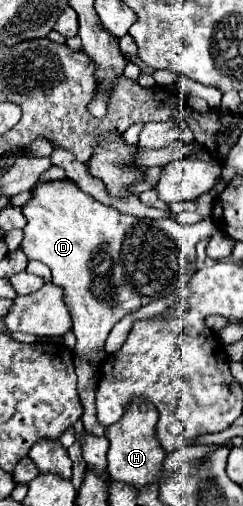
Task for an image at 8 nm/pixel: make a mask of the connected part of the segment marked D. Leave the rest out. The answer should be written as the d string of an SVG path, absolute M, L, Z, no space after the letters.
M52 180L40 182L32 190L30 200L22 206L22 214L28 220L24 226L24 240L22 252L30 260L44 262L52 272L52 282L64 288L64 300L72 312L76 334L76 352L88 360L92 366L98 366L104 360L102 350L108 332L120 322L126 314L136 312L140 306L146 306L154 300L170 296L180 284L188 282L196 272L196 242L212 236L218 232L214 222L202 220L198 224L186 226L180 224L176 218L162 218L162 220L148 220L136 216L124 216L114 206L104 206L94 200L90 194L82 192L74 180Z

